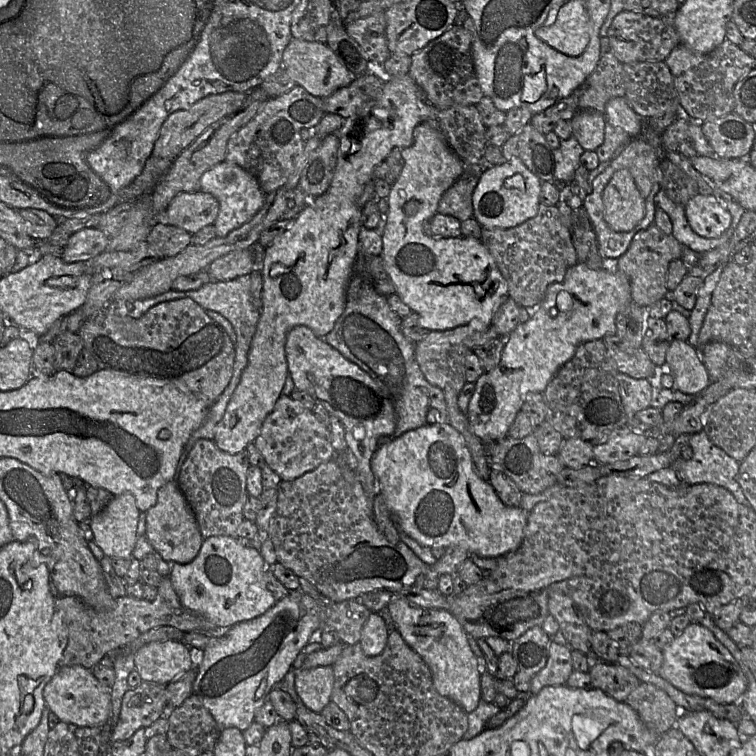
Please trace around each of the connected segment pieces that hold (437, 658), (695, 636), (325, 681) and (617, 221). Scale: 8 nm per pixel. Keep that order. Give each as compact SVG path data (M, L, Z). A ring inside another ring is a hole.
M401 596L393 597L385 612L392 626L405 642L424 660L431 671L432 681L437 692L458 704L466 713L474 711L481 700L480 677L482 661L473 653L460 621L447 610L422 608L410 603Z
M691 622L681 635L676 636L662 650L662 653L663 664L658 675L684 693L710 698L718 703L737 703L747 689L747 678L737 660L710 630L698 622Z
M332 666L302 668L295 673L295 690L309 710L320 713L331 701L334 684Z
M627 169L617 170L603 191L604 219L616 232L629 232L643 219L646 210L632 174Z

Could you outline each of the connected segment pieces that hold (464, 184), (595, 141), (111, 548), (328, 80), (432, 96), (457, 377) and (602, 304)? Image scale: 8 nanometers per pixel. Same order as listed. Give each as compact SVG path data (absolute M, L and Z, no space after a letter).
M481 163L478 169L458 179L439 200L437 212L460 221L473 218L472 194L478 183L478 173L486 166Z
M594 110L578 111L571 119L572 137L584 150L595 151L605 136L606 117Z
M131 494L113 496L98 514L89 519L92 541L110 559L130 558L136 541L139 516L140 511Z
M295 39L283 51L282 68L300 87L315 97L326 98L336 90L349 85L359 75L351 74L339 61L327 43Z
M453 25L440 37L411 56L408 75L432 106L444 110L456 106L476 105L487 128L503 125L506 113L496 108L480 88L473 61L472 43L473 35L469 31L462 26Z
M462 325L453 329L444 331L430 331L421 341L415 343L415 359L423 373L425 379L433 386L443 389L447 385L461 386L466 384L464 361L467 354L473 353L474 349L486 342L501 337L491 326L488 327L472 327L470 325Z
M612 262L611 266L609 267L594 270L586 267L582 263L577 263L575 266L568 270L564 279L561 282L553 283L548 287L541 303L539 304L539 306L537 306L531 318L526 323L519 324L517 328L505 338L505 344L499 364L491 371L482 374L474 383L474 391L469 401L466 413L472 432L483 443L498 441L499 439L507 435L509 427L513 423L517 413L521 410L526 397L534 392L543 393L543 391L545 390L549 382L553 379L553 377L556 375L556 373L559 371L559 369L574 356L576 349L580 344L592 340L602 340L606 335L616 333L615 322L617 314L633 301L631 295L631 284L629 279L627 278L627 276L617 271L613 266L614 262Z

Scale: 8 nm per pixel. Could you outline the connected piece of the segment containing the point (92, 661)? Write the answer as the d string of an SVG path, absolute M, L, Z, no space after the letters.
M168 576L162 577L154 600L146 601L125 595L115 599L115 607L111 611L96 610L75 596L61 596L55 598L54 602L67 630L67 645L59 667L82 666L91 669L110 653L158 627L169 626L183 632L204 633L211 637L219 637L228 629L214 626L202 614L183 606Z

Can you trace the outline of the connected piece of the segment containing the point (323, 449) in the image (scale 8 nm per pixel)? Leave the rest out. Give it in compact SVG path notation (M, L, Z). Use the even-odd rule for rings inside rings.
M286 395L278 398L273 410L265 418L253 444L262 455L266 465L279 475L282 481L294 480L322 463L336 458L328 427L310 410Z

